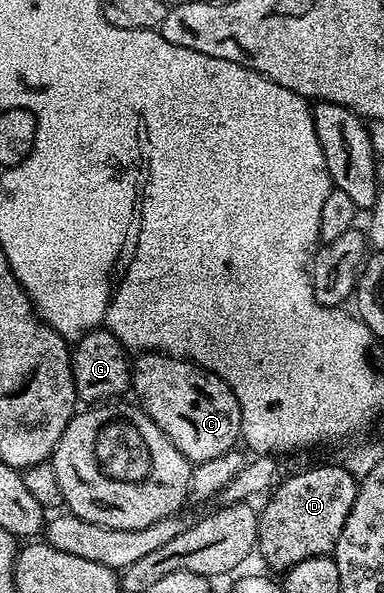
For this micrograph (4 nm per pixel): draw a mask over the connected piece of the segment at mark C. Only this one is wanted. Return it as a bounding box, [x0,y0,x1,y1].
[130,352,242,465]

